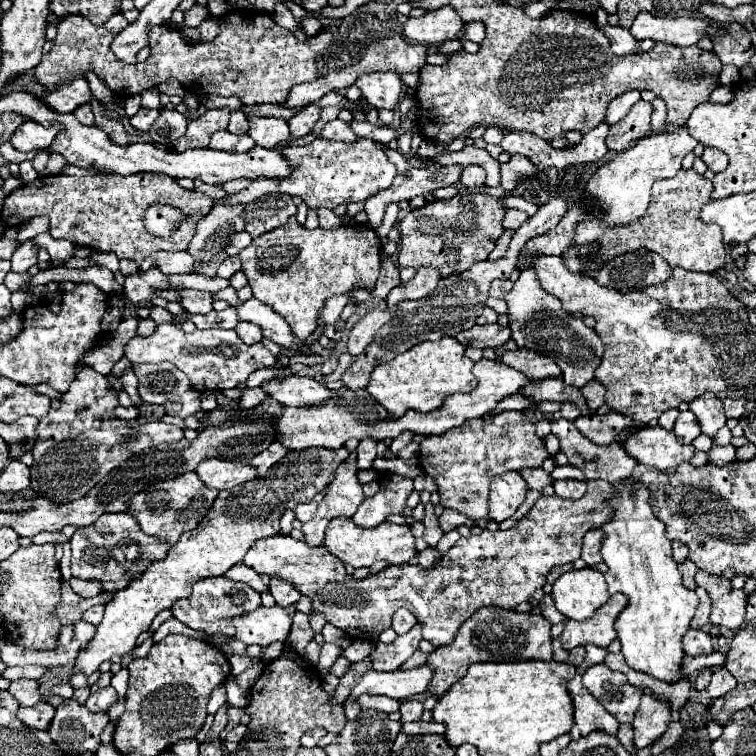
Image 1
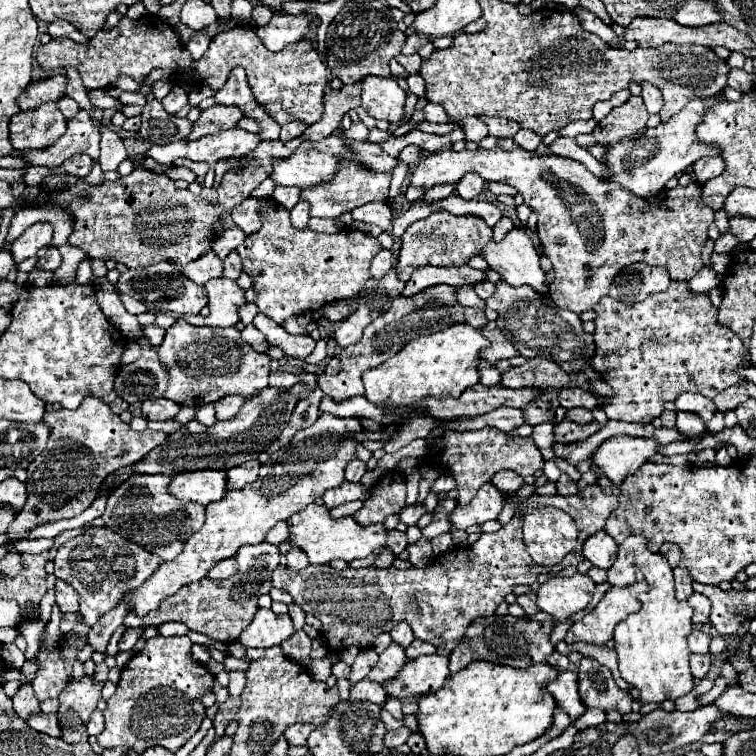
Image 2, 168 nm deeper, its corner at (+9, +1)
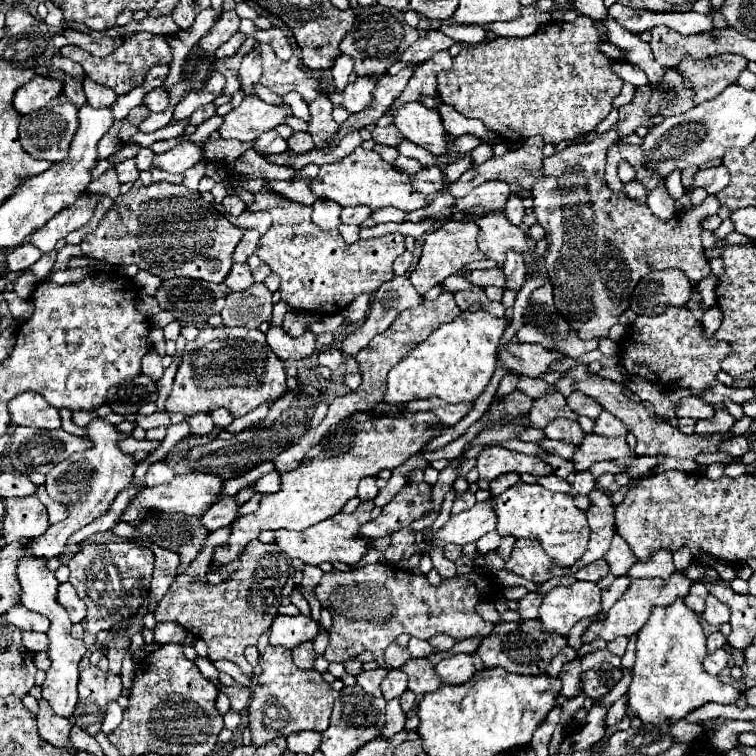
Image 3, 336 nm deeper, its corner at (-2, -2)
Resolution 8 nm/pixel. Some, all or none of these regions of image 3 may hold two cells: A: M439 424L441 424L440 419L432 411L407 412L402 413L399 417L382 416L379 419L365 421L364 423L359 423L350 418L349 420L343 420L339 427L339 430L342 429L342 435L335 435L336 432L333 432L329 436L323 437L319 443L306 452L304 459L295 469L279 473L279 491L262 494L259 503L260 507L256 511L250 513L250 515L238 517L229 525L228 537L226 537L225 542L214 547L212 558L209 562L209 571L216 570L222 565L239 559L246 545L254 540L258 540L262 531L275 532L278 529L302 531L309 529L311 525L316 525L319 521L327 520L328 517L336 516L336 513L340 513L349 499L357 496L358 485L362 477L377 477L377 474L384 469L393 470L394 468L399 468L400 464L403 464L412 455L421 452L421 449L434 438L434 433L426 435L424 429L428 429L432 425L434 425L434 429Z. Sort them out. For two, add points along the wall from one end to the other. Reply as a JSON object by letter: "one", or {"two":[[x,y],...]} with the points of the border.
{"A":"one"}

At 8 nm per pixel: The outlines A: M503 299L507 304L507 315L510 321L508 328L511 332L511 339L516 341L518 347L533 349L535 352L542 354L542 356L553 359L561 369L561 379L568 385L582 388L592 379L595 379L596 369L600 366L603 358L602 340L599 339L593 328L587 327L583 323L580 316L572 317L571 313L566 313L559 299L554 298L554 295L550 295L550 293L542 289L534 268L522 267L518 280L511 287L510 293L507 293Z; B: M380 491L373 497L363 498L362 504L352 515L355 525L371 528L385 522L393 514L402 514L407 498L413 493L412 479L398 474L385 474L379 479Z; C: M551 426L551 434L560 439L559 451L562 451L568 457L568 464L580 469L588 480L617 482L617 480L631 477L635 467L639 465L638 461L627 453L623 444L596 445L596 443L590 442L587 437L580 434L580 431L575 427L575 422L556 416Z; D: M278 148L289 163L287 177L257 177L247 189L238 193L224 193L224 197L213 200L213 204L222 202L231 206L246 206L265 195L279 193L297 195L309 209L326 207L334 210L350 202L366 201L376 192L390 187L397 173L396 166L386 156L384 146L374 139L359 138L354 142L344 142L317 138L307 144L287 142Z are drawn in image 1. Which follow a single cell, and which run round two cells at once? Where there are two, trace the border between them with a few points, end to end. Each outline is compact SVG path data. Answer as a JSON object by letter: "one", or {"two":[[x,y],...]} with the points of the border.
{"A":"one","B":"one","C":"one","D":"one"}

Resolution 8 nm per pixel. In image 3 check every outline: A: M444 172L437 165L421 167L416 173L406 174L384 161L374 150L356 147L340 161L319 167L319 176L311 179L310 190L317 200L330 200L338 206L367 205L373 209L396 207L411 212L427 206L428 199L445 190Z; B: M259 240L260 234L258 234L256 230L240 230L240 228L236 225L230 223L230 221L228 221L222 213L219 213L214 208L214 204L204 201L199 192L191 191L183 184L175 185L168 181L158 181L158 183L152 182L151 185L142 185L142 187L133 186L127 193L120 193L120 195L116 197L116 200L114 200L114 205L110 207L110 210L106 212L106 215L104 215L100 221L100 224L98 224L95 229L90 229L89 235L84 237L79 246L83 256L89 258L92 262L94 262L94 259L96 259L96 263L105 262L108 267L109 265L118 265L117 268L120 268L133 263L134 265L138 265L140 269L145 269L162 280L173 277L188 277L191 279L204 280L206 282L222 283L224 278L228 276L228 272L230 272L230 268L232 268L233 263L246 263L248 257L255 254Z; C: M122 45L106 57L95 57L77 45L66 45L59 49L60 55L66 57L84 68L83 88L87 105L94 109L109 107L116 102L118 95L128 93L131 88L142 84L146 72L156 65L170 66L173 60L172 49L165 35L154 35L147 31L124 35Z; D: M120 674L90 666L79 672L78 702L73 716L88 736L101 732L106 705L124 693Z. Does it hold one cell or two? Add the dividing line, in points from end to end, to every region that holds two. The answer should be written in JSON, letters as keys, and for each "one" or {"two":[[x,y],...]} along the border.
{"A":{"two":[[408,174],[410,184],[427,199]]},"B":{"two":[[243,230],[239,241],[231,253],[233,262]]},"C":{"two":[[85,76],[111,88],[117,95]]},"D":"one"}

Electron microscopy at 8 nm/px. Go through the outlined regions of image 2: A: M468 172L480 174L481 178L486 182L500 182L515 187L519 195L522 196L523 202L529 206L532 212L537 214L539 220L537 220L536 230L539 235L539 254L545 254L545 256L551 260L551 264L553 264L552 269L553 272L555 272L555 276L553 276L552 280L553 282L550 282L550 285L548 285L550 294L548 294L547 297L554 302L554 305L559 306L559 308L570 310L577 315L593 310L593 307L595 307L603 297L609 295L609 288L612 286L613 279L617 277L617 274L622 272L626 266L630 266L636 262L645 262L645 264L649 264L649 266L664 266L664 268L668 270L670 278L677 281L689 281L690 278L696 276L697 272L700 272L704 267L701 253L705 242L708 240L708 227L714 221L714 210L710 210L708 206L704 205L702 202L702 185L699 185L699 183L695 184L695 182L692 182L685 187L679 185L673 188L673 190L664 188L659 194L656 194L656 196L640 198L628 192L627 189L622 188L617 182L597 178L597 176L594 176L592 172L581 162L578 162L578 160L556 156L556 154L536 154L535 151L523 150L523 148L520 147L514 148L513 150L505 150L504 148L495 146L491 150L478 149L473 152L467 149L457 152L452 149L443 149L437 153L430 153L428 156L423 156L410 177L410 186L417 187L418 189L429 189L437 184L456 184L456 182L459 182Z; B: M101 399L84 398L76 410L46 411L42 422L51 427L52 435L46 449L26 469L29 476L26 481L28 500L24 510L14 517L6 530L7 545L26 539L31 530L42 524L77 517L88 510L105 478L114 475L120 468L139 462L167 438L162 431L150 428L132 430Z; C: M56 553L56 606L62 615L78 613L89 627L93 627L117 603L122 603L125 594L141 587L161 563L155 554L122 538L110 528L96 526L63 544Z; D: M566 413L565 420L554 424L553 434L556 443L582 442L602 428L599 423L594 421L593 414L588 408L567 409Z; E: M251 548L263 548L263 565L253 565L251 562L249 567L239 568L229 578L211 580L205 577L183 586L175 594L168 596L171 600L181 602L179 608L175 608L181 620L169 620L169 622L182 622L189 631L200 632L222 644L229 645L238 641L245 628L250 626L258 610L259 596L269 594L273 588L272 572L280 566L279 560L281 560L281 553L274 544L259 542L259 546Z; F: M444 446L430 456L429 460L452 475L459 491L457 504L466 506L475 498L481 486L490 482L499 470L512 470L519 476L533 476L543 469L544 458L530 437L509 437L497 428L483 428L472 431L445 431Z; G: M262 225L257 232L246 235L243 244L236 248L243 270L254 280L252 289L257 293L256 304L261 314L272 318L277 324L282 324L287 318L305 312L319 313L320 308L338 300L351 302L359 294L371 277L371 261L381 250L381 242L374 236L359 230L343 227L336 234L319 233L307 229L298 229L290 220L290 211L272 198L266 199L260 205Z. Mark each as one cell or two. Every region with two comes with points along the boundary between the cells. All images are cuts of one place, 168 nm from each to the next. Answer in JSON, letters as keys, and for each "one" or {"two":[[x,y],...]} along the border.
{"A":"one","B":"one","C":{"two":[[56,579],[66,581],[78,593],[78,612]]},"D":{"two":[[566,419],[581,424],[593,421]]},"E":"one","F":"one","G":"one"}

